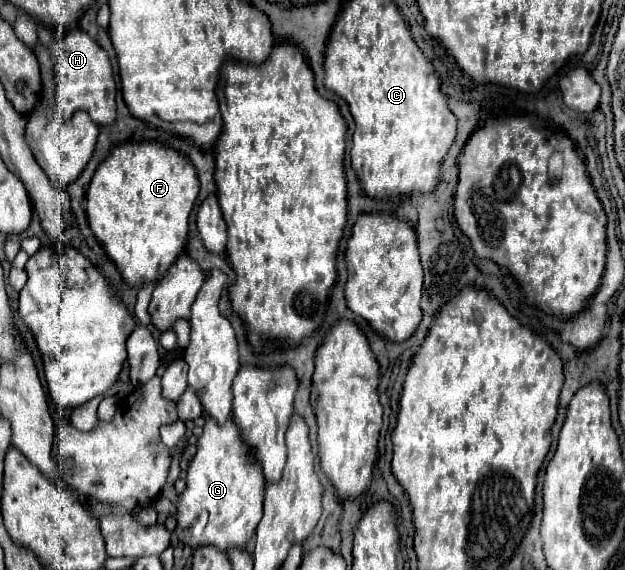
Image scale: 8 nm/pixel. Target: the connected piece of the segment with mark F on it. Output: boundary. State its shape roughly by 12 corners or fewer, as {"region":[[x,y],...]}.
{"region":[[114,143],[86,215],[122,277],[158,281],[198,195],[188,157]]}

